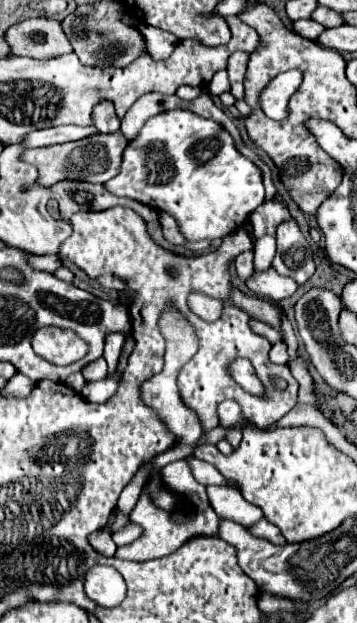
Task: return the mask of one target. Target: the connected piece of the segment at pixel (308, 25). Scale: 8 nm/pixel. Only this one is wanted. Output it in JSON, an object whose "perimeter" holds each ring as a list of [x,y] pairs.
{"perimeter":[[[294,20],[292,22],[292,30],[304,38],[310,38],[310,40],[318,40],[318,34],[324,30],[322,24],[314,22],[314,20]]]}

